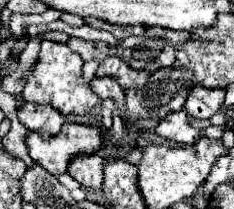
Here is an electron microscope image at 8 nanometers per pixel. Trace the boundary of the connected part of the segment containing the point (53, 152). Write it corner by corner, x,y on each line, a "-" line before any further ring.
65,123
61,135
57,135
57,139
49,139
49,143
45,143
39,135
27,135
31,159
55,177
65,173
75,157
95,155
105,141
107,131
101,127
75,123

